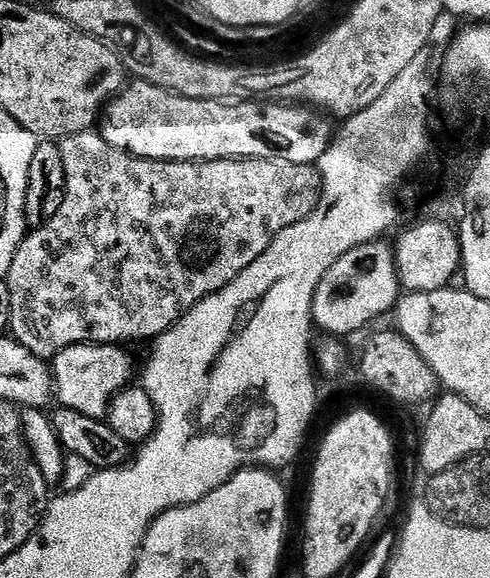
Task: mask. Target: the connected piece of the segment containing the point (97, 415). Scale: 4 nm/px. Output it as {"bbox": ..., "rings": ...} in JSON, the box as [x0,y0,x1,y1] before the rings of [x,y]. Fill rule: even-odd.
{"bbox":[52,345,134,421],"rings":[[[73,345],[64,347],[52,358],[54,392],[62,409],[80,411],[97,421],[110,412],[110,401],[121,389],[127,388],[134,377],[134,361],[129,348],[122,345]]]}

